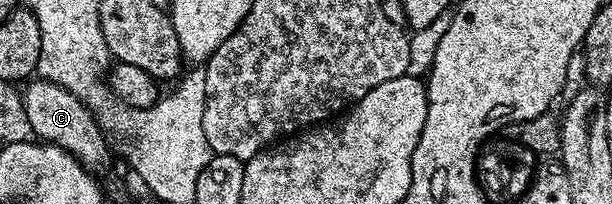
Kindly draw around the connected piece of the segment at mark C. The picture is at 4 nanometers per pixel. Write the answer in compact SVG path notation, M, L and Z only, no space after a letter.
M35 78L26 83L22 98L34 137L67 151L88 170L96 170L106 164L108 139L90 110L73 93L54 82Z

